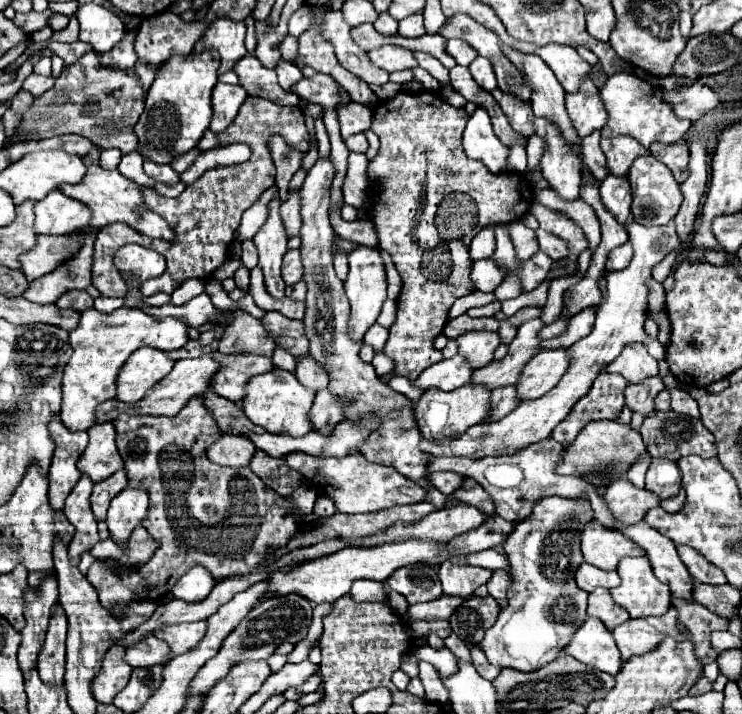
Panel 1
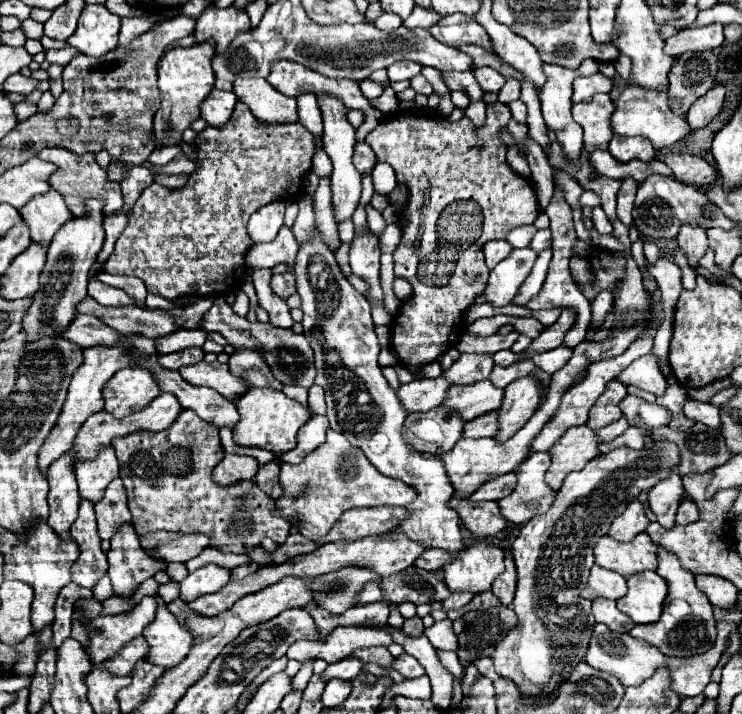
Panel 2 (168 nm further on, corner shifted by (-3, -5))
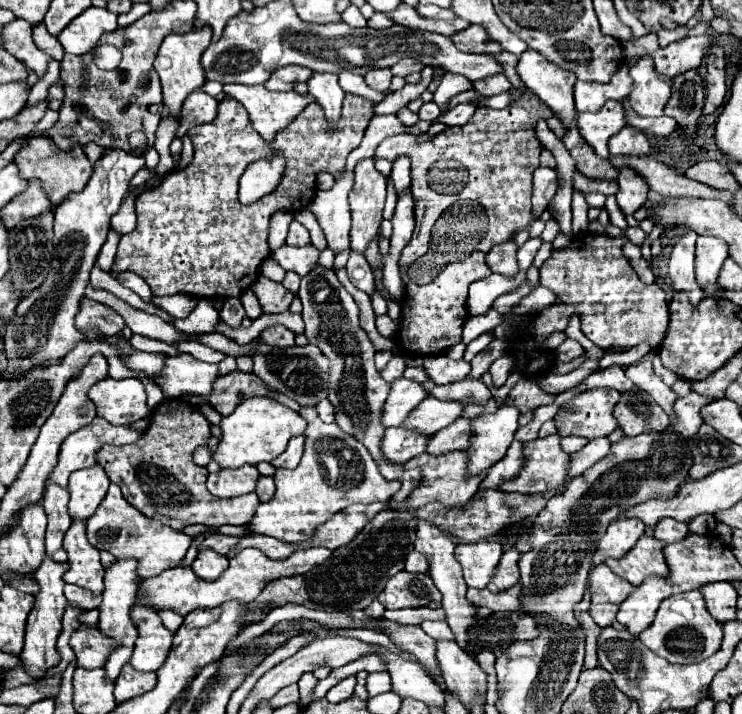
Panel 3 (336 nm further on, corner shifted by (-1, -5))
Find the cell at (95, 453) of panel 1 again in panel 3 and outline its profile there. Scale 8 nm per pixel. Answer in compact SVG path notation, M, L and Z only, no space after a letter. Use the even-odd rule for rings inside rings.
M93 465L91 469L79 469L71 473L69 477L69 513L73 521L85 521L89 519L99 503L103 501L107 487L109 487L109 477L103 471L103 467Z

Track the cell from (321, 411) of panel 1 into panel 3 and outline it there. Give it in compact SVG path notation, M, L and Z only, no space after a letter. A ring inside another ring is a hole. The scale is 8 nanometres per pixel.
M299 435L299 437L293 437L285 449L285 453L281 453L277 459L271 461L273 467L283 467L283 469L295 469L301 461L301 455L303 455L303 443L305 443L305 437Z

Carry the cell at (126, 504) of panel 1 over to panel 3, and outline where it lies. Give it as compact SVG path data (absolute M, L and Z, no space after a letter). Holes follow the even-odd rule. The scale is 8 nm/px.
M135 559L115 561L105 571L105 591L103 591L103 601L99 605L97 629L103 631L103 635L107 635L109 639L115 639L115 643L119 643L119 647L115 647L115 651L111 651L111 655L107 657L107 663L105 663L107 681L115 681L119 677L121 667L131 659L133 645L137 639L137 629L131 621L131 607L135 603L135 593L137 593L137 581L135 579L137 579L137 561Z

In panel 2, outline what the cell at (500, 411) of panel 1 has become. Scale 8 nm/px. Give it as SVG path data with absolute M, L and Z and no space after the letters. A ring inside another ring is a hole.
M489 411L473 421L465 423L465 431L463 437L471 437L471 439L481 439L481 437L495 437L499 431L499 411Z

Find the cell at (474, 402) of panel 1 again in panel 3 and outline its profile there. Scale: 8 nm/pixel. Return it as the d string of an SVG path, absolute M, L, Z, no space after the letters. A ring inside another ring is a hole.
M389 427L389 429L385 429L383 441L381 441L381 451L389 463L403 465L409 459L425 453L427 441L429 441L427 435L407 431L401 427Z

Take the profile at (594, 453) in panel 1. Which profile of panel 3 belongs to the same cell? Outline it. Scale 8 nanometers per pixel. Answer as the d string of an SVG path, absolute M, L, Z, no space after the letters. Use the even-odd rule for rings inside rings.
M549 435L545 439L523 443L523 455L527 455L527 463L523 465L519 479L511 479L503 491L533 495L561 487L567 477L569 457L561 449L559 441L559 435Z

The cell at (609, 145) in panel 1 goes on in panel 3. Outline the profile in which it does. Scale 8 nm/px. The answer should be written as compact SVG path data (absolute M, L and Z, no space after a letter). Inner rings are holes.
M623 127L611 141L609 141L611 155L631 155L631 157L643 157L649 155L649 139L643 131L635 131L633 127Z

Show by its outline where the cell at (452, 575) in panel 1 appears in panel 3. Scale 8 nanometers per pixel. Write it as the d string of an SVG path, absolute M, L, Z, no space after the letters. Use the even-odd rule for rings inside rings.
M481 539L479 543L459 543L455 547L455 559L463 567L465 583L477 589L487 587L501 555L503 547L489 539Z

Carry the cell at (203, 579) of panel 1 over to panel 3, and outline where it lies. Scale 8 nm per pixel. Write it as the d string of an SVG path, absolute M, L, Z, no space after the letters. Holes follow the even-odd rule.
M201 551L197 555L197 559L193 561L191 569L195 571L197 577L201 577L205 581L213 581L227 569L227 565L229 565L227 557L215 553L215 551Z

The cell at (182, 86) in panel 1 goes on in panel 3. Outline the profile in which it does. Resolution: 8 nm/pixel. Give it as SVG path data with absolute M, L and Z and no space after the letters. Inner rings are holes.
M211 27L193 29L189 33L169 33L163 39L153 67L155 67L157 75L161 77L163 103L167 107L169 115L177 117L185 97L205 83L205 73L203 73L203 67L201 67L201 55L209 47L209 43L211 43Z

